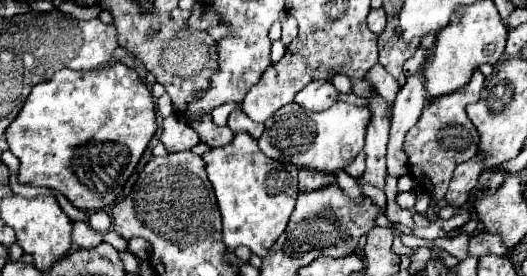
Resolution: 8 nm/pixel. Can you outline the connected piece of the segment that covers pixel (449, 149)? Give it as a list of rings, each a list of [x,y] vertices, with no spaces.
[[[476,71],[472,75],[472,81],[468,85],[464,85],[462,89],[458,89],[454,93],[448,93],[446,97],[442,95],[442,97],[430,101],[430,103],[426,103],[418,123],[406,133],[404,153],[408,155],[410,173],[412,173],[414,181],[432,199],[430,205],[428,205],[428,213],[436,213],[438,201],[444,199],[456,165],[460,165],[462,161],[472,159],[480,149],[478,147],[480,145],[480,135],[478,135],[476,127],[472,125],[472,121],[468,119],[464,107],[468,103],[474,103],[474,101],[480,99],[482,83],[484,83],[484,75],[480,71]]]

